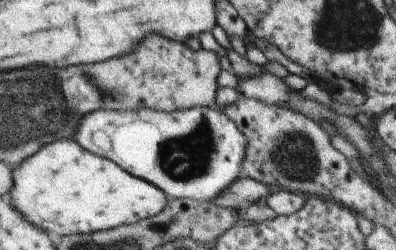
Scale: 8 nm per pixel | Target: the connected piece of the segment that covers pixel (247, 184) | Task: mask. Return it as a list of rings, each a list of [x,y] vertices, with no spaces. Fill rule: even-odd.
[[[236,177],[218,197],[212,199],[212,203],[225,208],[240,209],[246,207],[250,203],[260,201],[262,197],[266,197],[268,193],[268,185],[260,183],[250,177]]]

